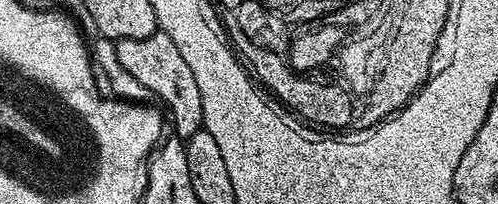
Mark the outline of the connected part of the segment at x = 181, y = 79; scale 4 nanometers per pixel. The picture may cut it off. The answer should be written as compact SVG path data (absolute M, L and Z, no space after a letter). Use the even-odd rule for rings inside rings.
M162 30L146 38L122 38L116 43L119 63L127 72L135 76L139 83L150 89L152 97L167 111L167 118L173 121L172 133L184 140L195 136L203 129L203 100L199 96L199 84L195 84L195 75L187 68L179 48ZM165 106L166 107L165 107ZM169 109L169 114L168 110Z

